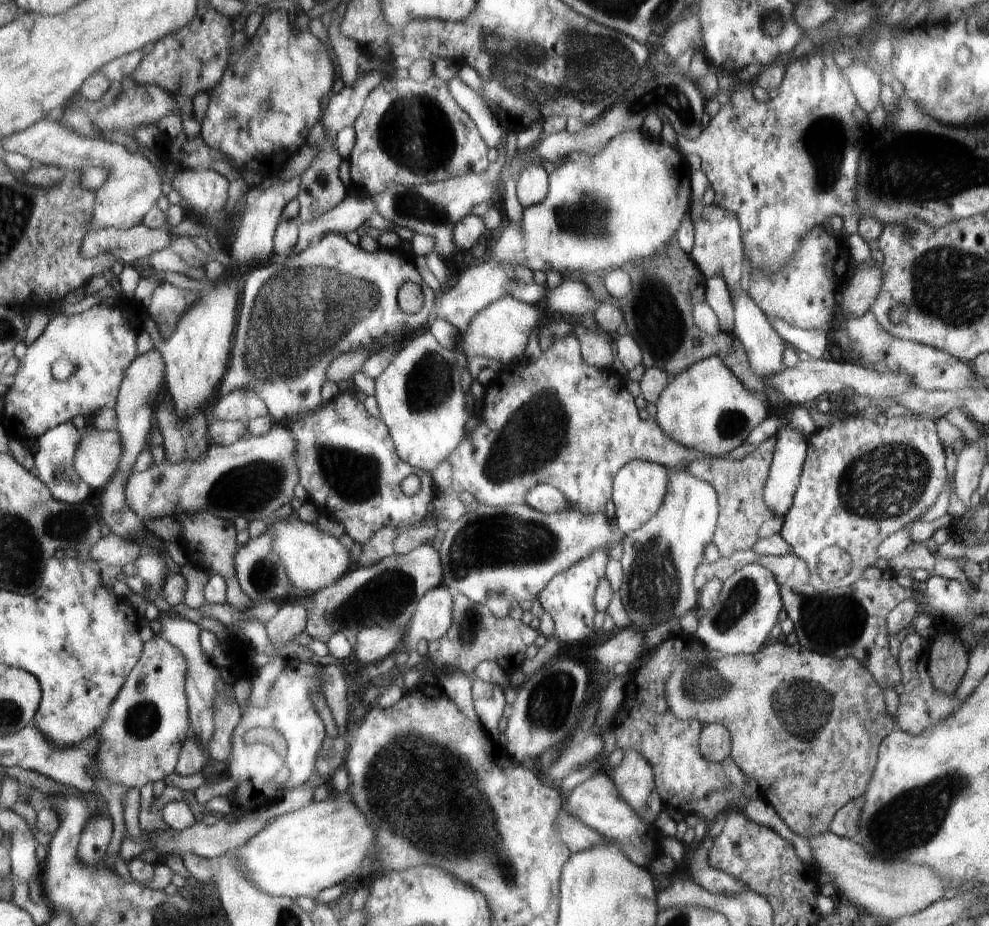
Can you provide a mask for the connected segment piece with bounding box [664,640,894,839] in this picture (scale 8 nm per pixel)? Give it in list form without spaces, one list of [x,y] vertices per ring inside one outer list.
[[[773,640],[751,655],[724,655],[720,659],[712,660],[703,657],[688,659],[674,667],[669,680],[665,681],[664,692],[669,709],[679,719],[696,719],[702,725],[720,723],[728,729],[731,734],[731,757],[744,771],[746,778],[754,779],[760,787],[760,797],[773,806],[773,809],[796,834],[807,839],[829,832],[838,811],[850,801],[865,794],[880,758],[880,746],[892,732],[892,726],[894,726],[892,716],[888,716],[888,703],[886,703],[884,688],[859,659],[818,654],[802,648],[800,643],[789,646],[786,642]]]

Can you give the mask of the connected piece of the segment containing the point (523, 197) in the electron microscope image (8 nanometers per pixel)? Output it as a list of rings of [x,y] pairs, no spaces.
[[[541,162],[524,164],[516,181],[517,197],[524,209],[544,201],[549,194],[549,172]]]

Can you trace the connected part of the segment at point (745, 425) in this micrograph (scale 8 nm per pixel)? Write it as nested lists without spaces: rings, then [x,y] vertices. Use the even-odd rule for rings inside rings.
[[[716,355],[671,378],[655,405],[655,420],[670,438],[710,457],[724,457],[737,449],[770,413],[764,399],[746,390],[737,375]]]

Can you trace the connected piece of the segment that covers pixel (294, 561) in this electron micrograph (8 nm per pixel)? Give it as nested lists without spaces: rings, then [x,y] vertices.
[[[297,513],[282,523],[268,522],[267,530],[275,536],[273,549],[278,553],[291,584],[300,590],[315,593],[320,588],[332,586],[340,581],[350,568],[348,548],[344,548],[336,537],[324,534],[320,529],[316,530],[314,525],[301,521]]]

